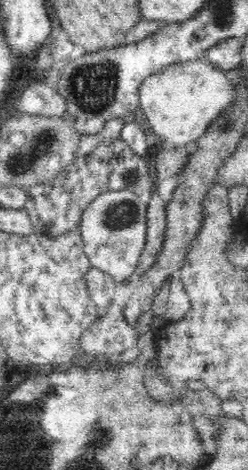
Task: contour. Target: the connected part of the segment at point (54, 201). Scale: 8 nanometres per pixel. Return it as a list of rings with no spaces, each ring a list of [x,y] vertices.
[[[122,138],[111,142],[100,140],[92,153],[77,156],[58,177],[29,188],[28,202],[24,209],[32,219],[36,234],[58,237],[76,228],[81,223],[84,209],[105,191],[129,189],[136,195],[143,196],[145,193],[149,194],[150,185],[152,177],[146,159],[134,153]]]

